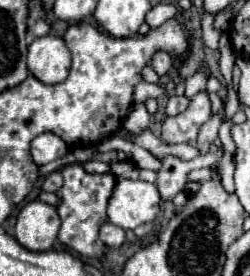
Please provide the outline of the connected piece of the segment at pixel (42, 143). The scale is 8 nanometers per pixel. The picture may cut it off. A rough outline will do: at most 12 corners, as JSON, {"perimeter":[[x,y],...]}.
{"perimeter":[[58,135],[32,141],[32,161],[40,167],[68,153]]}

